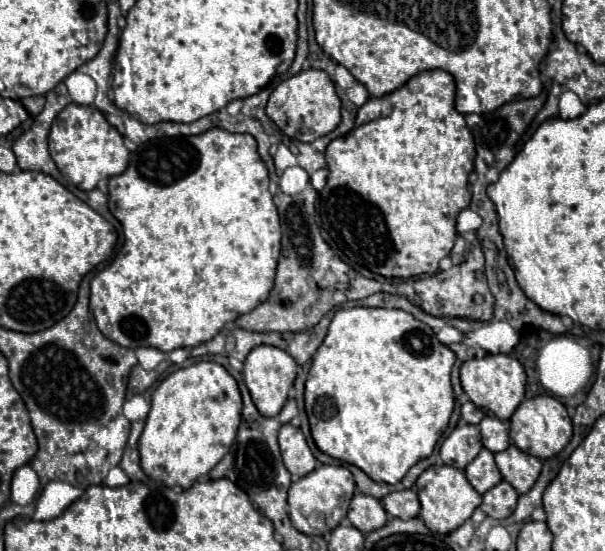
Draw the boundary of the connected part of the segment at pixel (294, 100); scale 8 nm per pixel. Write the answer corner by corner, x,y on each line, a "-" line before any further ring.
301,70
299,74
283,80
269,96
267,116
277,124
277,128
299,142
313,142
337,128
341,120
341,100
335,94
335,84
323,70

